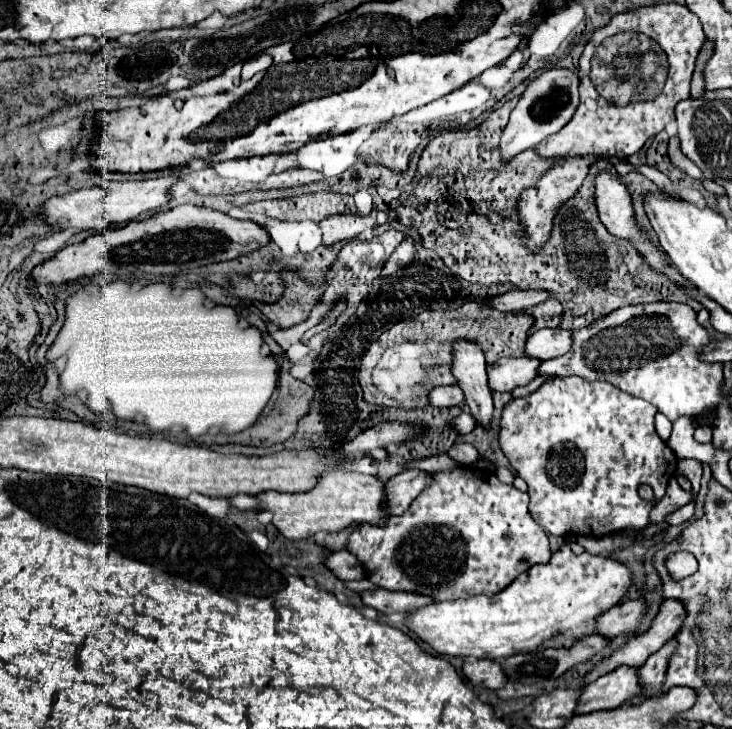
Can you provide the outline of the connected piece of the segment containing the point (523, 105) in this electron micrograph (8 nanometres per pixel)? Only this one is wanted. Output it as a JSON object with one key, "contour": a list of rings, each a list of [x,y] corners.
{"contour":[[[567,68],[545,70],[541,76],[533,78],[527,84],[515,110],[511,112],[511,118],[499,142],[503,164],[511,162],[517,154],[533,148],[537,142],[541,142],[541,138],[555,134],[557,130],[561,130],[561,126],[565,126],[565,122],[569,122],[569,118],[575,114],[575,108],[579,104],[577,86],[579,86],[579,76]]]}

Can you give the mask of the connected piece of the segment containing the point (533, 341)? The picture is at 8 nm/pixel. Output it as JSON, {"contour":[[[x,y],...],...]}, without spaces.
{"contour":[[[543,328],[529,336],[527,346],[525,346],[525,356],[527,358],[537,358],[537,360],[549,360],[555,356],[561,356],[569,352],[571,348],[571,334],[559,328]]]}

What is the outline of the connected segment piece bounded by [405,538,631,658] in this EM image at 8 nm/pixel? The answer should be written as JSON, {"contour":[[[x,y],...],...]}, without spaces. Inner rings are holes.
{"contour":[[[569,538],[567,544],[553,554],[553,558],[547,562],[547,564],[535,564],[529,572],[521,574],[517,580],[513,580],[505,590],[501,590],[499,594],[495,596],[473,596],[473,598],[465,598],[465,600],[449,600],[449,602],[433,602],[433,604],[427,604],[427,606],[421,606],[421,610],[411,610],[411,612],[405,612],[405,626],[417,634],[419,640],[423,640],[425,644],[429,644],[437,654],[441,656],[461,656],[461,658],[467,658],[467,656],[473,656],[473,658],[509,658],[513,654],[521,654],[521,652],[533,652],[533,650],[543,650],[543,648],[561,648],[561,646],[571,646],[575,640],[583,638],[583,636],[589,636],[589,634],[595,634],[595,616],[601,614],[603,610],[609,610],[609,606],[615,606],[623,600],[623,596],[627,594],[629,586],[631,586],[631,574],[629,574],[629,568],[607,558],[607,556],[593,556],[593,554],[573,554],[571,552],[571,542],[575,542],[575,538]]]}

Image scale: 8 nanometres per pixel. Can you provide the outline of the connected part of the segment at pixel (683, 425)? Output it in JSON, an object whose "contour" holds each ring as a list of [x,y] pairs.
{"contour":[[[677,418],[677,422],[673,422],[673,432],[667,444],[677,454],[677,458],[701,458],[707,452],[707,446],[711,454],[711,446],[713,446],[711,442],[699,444],[693,440],[695,428],[697,428],[697,420],[693,418]]]}

